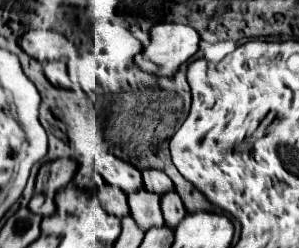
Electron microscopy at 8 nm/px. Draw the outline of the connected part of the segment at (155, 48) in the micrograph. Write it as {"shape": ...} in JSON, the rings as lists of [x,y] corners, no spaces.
{"shape":[[[157,24],[151,28],[151,42],[135,56],[135,64],[155,76],[173,76],[199,48],[199,34],[187,24]]]}

